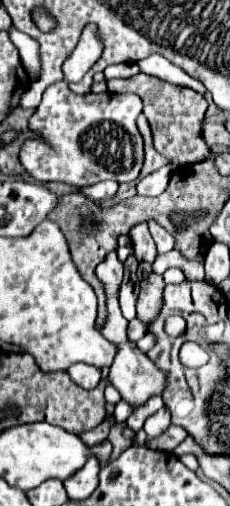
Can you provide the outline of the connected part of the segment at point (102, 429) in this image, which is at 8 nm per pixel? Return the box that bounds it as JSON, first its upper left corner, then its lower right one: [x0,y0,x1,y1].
[81,419,111,445]

